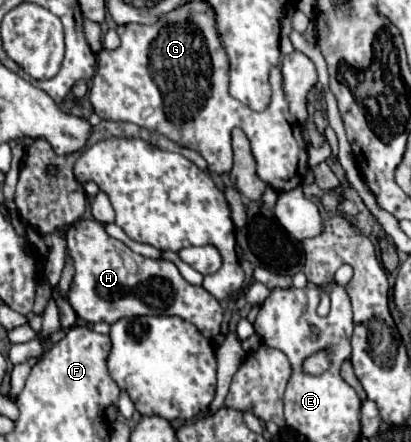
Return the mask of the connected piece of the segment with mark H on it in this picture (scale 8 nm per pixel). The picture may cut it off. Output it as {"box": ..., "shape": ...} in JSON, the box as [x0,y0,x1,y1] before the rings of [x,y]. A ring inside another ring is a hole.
{"box":[66,219,223,339],"shape":[[[82,219],[79,227],[66,234],[67,253],[73,259],[75,275],[69,289],[69,303],[87,323],[115,323],[121,317],[137,315],[177,315],[197,327],[205,339],[213,339],[221,331],[223,307],[205,291],[187,283],[173,261],[149,259],[133,253],[125,243],[109,237],[103,223]]]}

